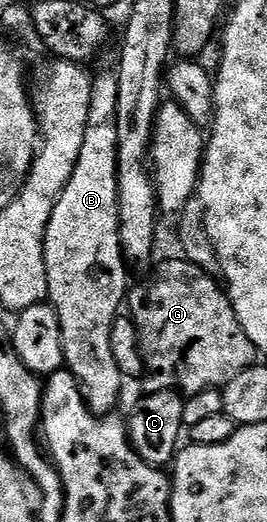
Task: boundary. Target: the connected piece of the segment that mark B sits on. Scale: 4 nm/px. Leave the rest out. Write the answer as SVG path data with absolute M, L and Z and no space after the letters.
M117 69L102 70L95 73L90 80L92 88L92 100L88 104L88 124L84 132L84 145L80 147L80 160L76 160L76 168L72 172L72 180L68 180L68 188L56 200L56 208L52 208L52 220L48 220L48 253L46 256L46 271L48 272L48 301L53 306L56 316L60 316L60 336L62 337L62 347L66 357L65 369L78 382L78 387L82 390L82 398L87 406L95 414L101 416L109 414L115 409L118 402L118 393L122 390L124 375L116 364L116 359L112 354L112 328L116 319L119 318L120 311L128 298L128 285L126 286L126 266L127 259L122 253L122 241L120 240L120 220L118 219L118 117L116 116L116 100L120 100L120 84L118 83Z

